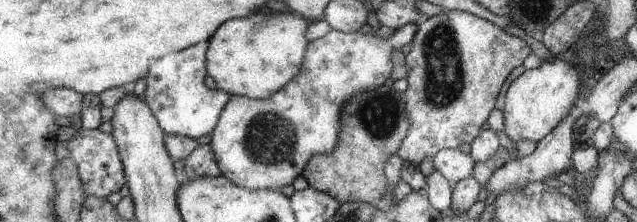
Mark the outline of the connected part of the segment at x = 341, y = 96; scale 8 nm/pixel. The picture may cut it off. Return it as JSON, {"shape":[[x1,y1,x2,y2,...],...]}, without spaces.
{"shape":[[403,25,389,37,375,37,363,33,339,33,329,31,321,39,309,41,303,69,299,75,279,89,273,97,265,101,249,99,249,97,231,97,225,105,217,127,211,133,211,149,217,157,221,177,227,177,237,187,247,191,279,191,279,187,291,185,291,181,303,175,307,163,315,155,329,155,339,143,341,131,341,113,349,99,355,95,363,95,367,91,383,87,385,79,391,73,391,53,401,51,401,47,415,39,417,25]]}

